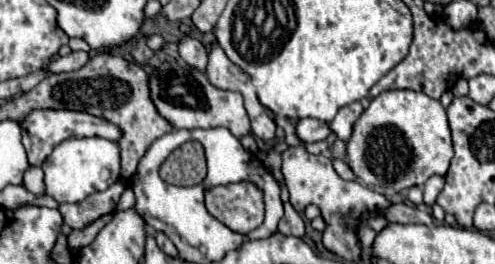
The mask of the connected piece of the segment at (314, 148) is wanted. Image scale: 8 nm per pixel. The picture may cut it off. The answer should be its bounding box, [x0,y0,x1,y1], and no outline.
[303,132,337,154]

